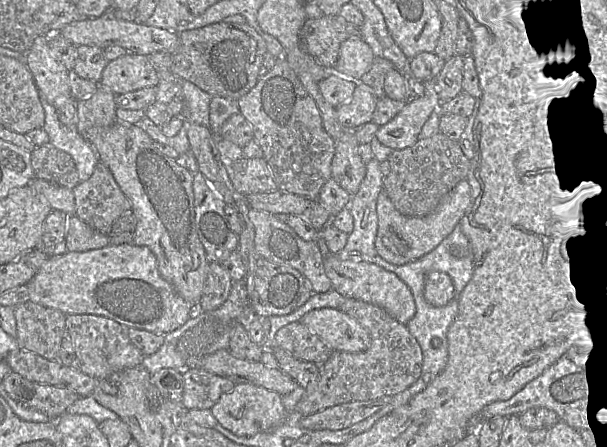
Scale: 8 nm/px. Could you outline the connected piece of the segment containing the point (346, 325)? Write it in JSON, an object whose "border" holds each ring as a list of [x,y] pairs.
{"border":[[[314,309],[300,322],[332,351],[364,352],[371,345],[368,329],[357,318],[339,309]]]}

